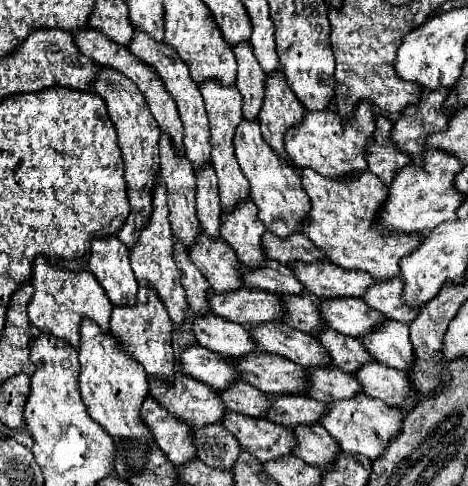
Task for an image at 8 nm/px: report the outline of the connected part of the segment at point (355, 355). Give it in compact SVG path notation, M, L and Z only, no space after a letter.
M329 327L313 333L313 337L325 347L331 365L339 367L345 373L353 373L357 371L357 367L361 367L361 363L373 361L369 359L369 353L365 351L365 347L361 347L361 343L357 343L355 337L341 335Z

